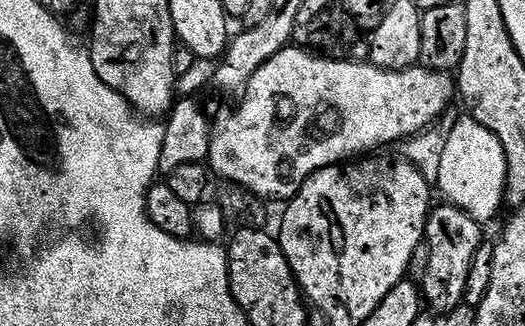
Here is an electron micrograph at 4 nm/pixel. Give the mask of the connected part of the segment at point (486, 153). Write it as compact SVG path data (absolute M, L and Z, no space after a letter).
M475 118L461 120L451 132L446 132L436 182L450 206L469 213L480 225L487 225L505 201L507 154L502 141Z

